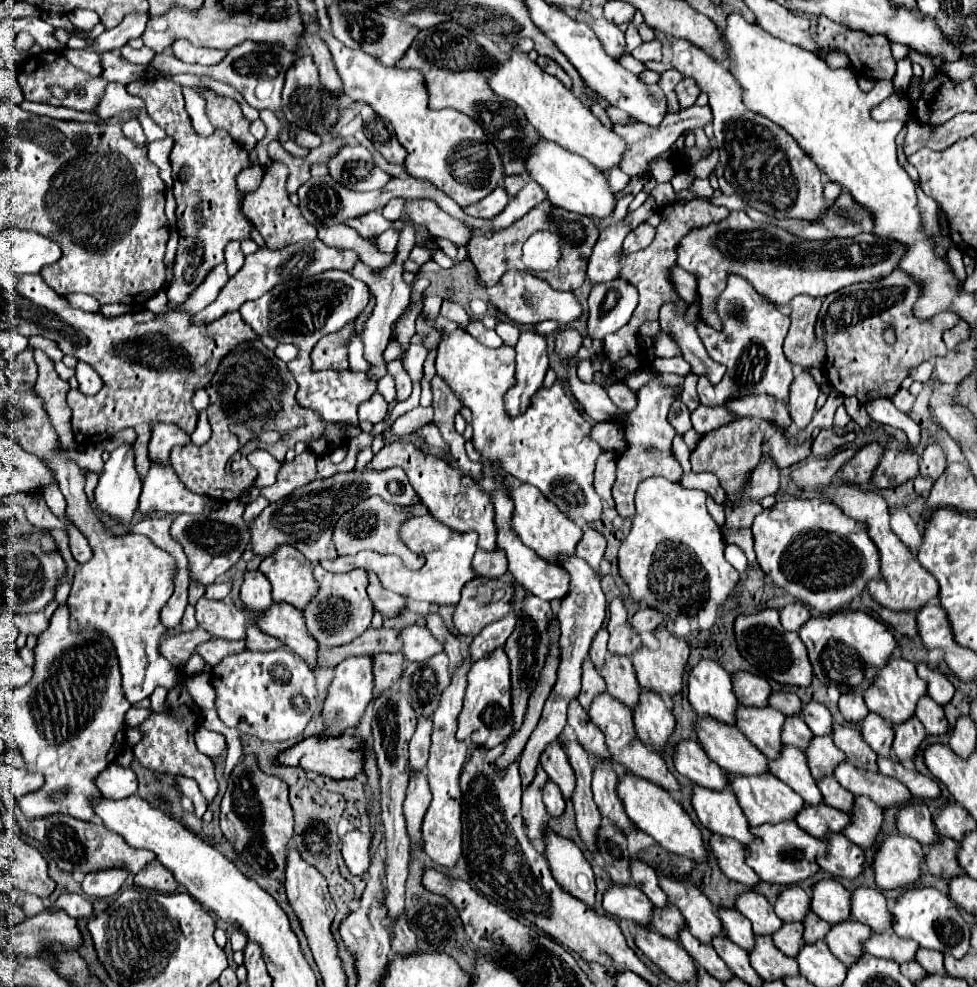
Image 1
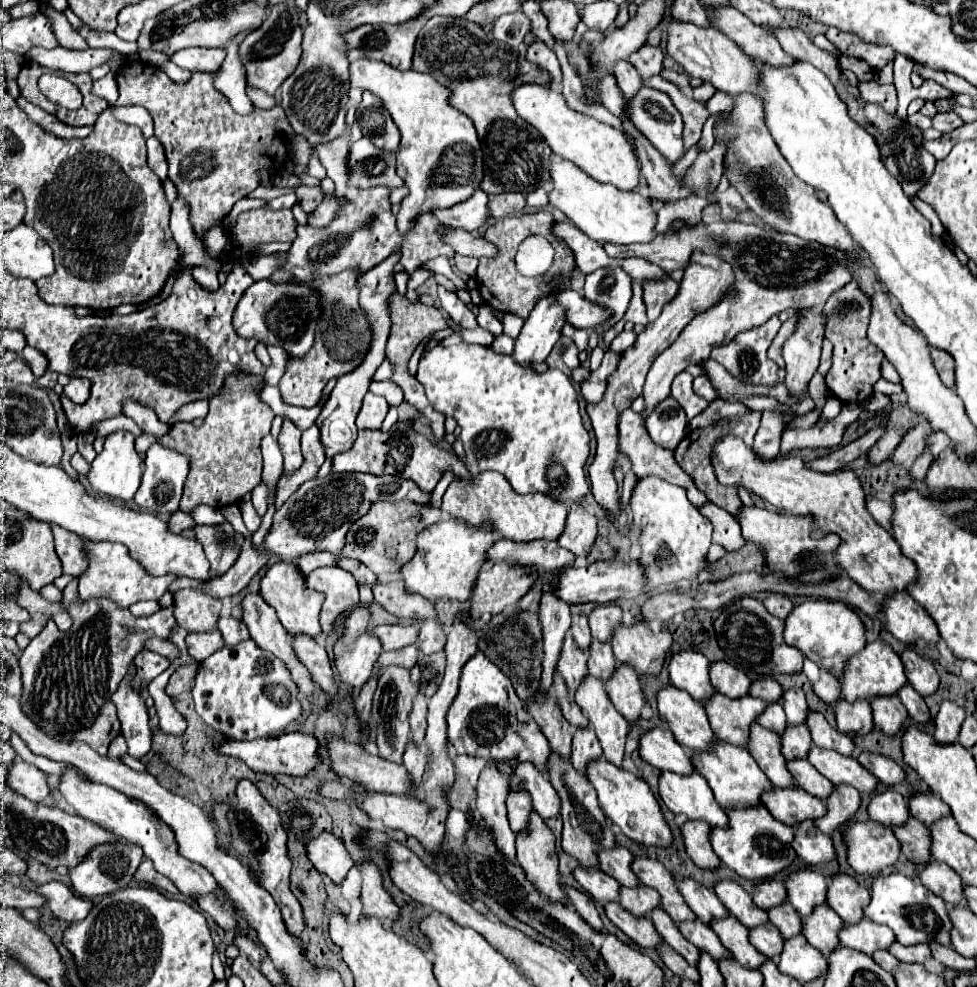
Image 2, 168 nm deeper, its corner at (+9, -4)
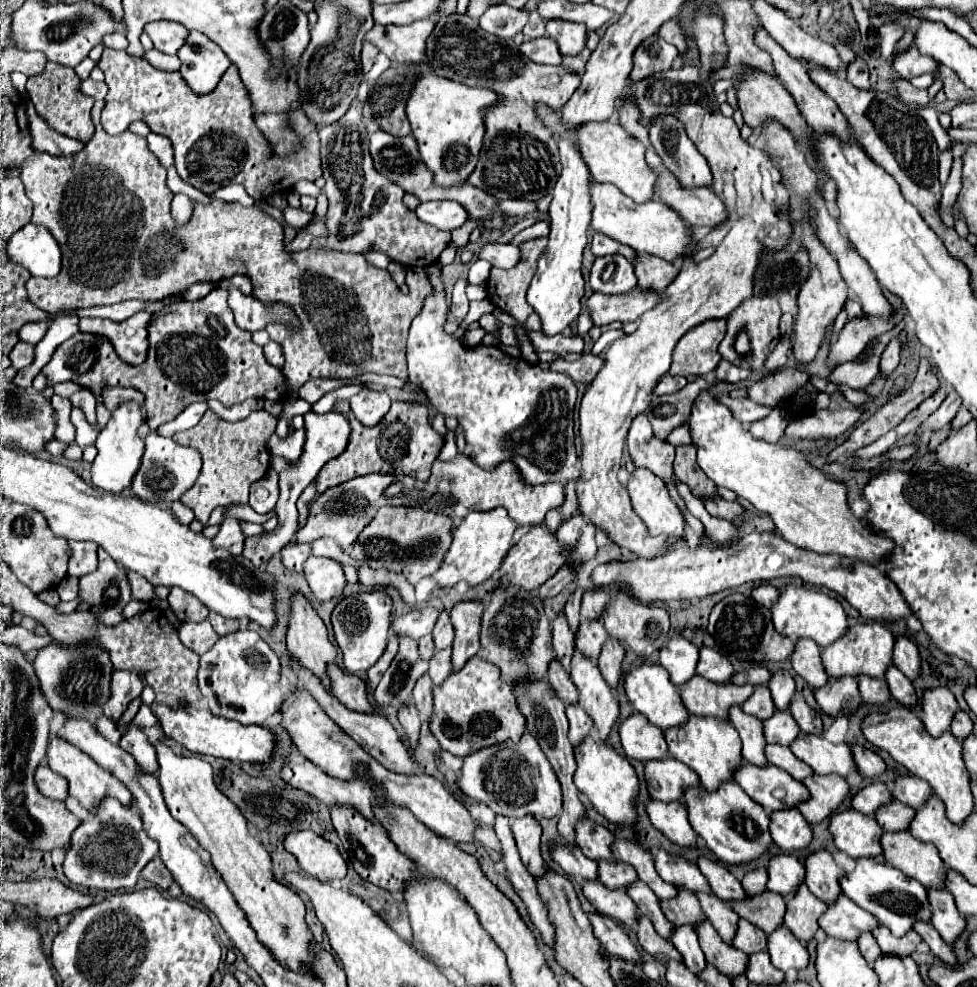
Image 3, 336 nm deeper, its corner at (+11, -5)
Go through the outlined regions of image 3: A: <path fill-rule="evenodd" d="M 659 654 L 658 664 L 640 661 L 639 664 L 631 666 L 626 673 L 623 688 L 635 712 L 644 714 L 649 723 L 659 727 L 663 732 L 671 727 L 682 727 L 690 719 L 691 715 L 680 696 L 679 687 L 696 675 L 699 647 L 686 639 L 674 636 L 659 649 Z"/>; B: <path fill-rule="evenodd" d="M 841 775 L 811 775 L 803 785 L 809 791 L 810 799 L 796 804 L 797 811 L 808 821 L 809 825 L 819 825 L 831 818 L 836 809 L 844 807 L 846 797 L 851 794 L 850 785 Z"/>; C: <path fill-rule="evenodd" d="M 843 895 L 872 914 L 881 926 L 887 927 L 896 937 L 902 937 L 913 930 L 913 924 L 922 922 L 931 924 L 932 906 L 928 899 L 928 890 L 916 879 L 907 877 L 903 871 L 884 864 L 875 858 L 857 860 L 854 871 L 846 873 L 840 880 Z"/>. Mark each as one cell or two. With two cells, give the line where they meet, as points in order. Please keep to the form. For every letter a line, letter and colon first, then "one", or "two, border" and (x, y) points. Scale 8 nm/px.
A: two, border (658, 664), (668, 673), (669, 679), (678, 688)
B: one
C: one

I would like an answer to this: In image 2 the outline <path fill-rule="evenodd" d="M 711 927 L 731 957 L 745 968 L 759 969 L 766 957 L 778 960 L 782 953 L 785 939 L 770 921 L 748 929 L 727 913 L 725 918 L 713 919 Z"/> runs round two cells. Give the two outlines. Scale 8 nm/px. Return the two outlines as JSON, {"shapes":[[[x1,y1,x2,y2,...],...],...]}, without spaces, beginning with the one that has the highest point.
{"shapes":[[[727,913,725,918,713,919,711,927,724,948,731,952,731,957,745,968,759,969,765,962,767,956,759,954,758,950,750,945,749,929,738,918]],[[770,921,761,926,749,929,749,942,758,950,759,954,764,954,769,958,778,960,783,950,785,939,779,934,779,930,771,925]]]}

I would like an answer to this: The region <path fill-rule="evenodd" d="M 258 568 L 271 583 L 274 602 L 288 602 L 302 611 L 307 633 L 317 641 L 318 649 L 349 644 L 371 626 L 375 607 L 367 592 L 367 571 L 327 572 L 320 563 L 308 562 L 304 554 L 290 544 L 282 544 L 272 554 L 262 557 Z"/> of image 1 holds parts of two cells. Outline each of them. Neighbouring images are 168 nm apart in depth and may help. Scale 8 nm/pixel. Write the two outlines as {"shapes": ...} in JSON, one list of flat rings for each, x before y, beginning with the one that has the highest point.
{"shapes":[[[282,544,272,554,262,557,258,568,271,583,274,602,288,602,303,611,318,589,312,574,313,564,290,544]],[[320,563,313,564,313,577,318,583,316,594,302,611,307,633,317,641,318,649,336,648,355,641,371,626,375,607,367,592,368,572,361,569,335,574,327,572]]]}

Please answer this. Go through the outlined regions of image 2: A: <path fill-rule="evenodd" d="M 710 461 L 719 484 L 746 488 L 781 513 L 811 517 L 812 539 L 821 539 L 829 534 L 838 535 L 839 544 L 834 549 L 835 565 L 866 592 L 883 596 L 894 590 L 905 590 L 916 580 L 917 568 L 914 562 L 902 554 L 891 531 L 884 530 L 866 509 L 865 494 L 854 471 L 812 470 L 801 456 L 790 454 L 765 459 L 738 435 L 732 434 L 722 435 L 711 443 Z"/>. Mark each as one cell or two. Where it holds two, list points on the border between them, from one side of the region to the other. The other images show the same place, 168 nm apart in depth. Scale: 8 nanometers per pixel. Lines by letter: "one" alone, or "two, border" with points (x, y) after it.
A: one

